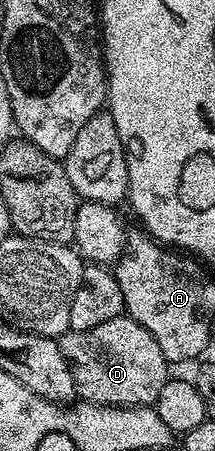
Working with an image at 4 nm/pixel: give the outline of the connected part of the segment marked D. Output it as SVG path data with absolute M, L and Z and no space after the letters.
M126 314L106 320L95 328L68 331L58 341L74 376L77 395L85 402L98 403L100 406L152 406L169 380L170 364L162 355L158 342Z

